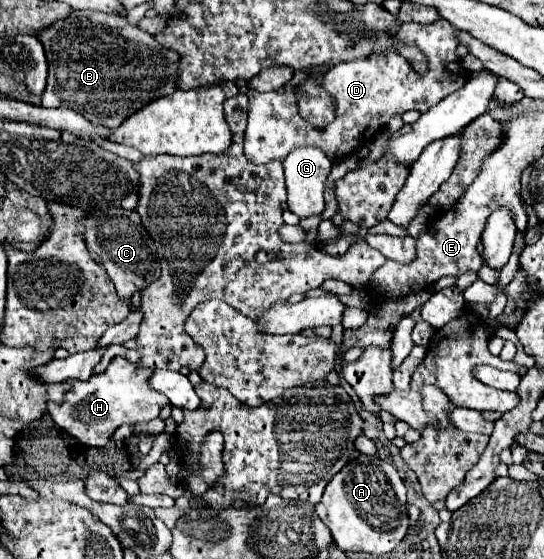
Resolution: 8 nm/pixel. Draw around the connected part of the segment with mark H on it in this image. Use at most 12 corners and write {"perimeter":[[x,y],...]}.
{"perimeter":[[124,357],[70,381],[54,423],[104,447],[126,423],[156,419],[170,401],[150,369]]}

